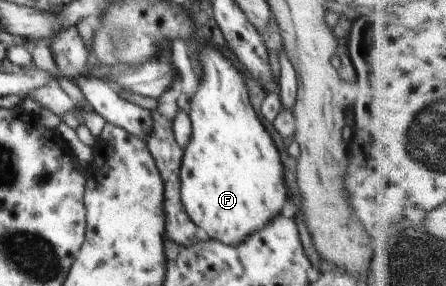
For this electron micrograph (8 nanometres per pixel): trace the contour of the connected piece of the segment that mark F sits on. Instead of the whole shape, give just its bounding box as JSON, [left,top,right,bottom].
[180,44,292,246]

